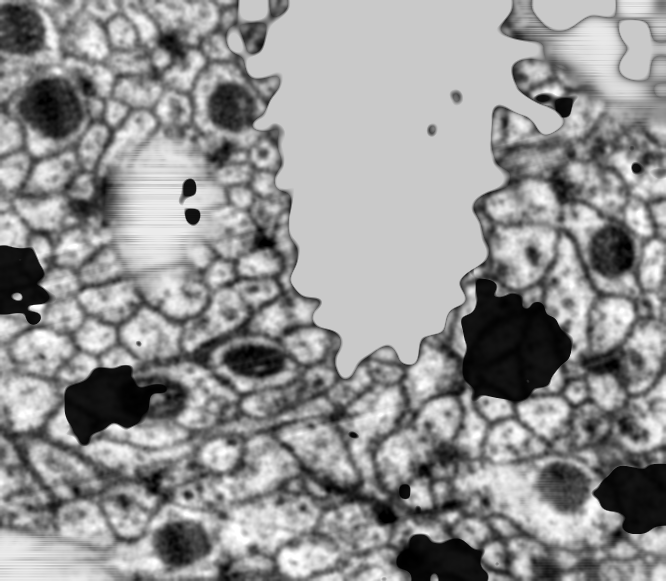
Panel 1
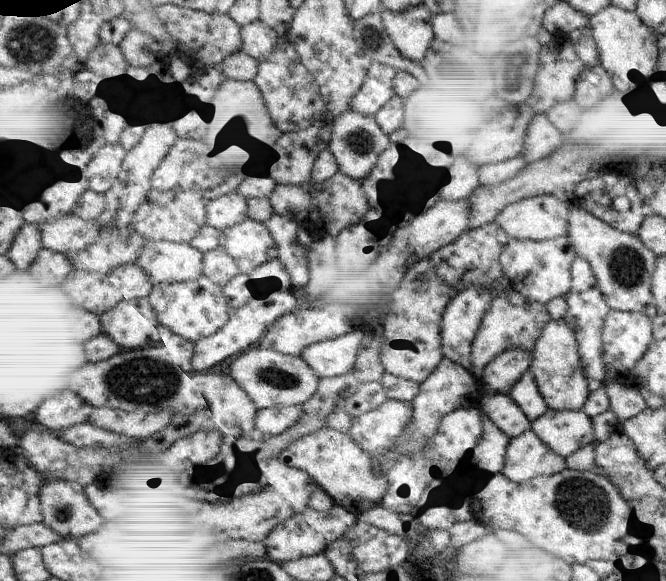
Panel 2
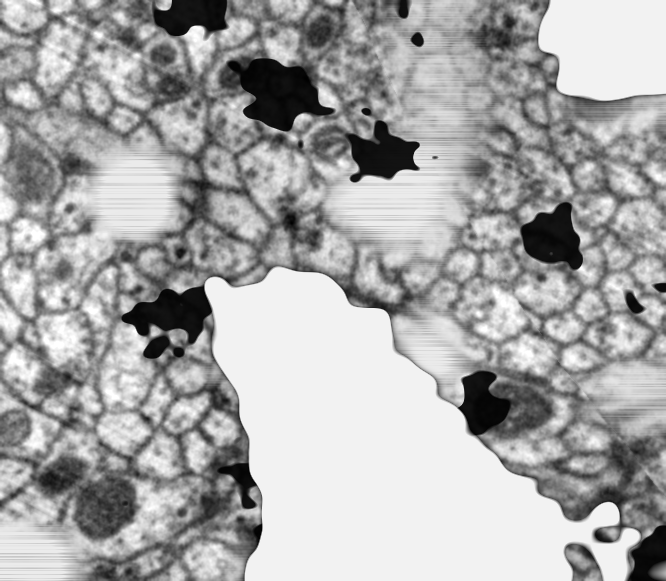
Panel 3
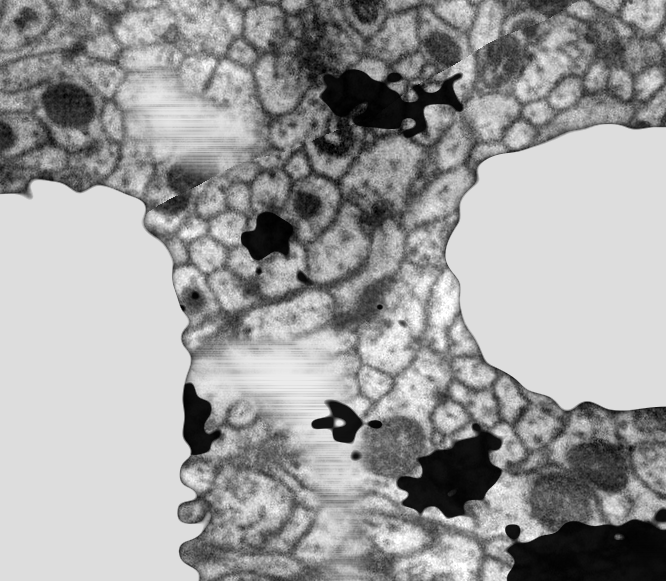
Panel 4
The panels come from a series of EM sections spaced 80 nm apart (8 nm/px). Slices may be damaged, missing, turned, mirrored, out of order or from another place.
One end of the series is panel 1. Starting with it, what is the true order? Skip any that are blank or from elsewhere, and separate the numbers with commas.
1, 2, 3, 4

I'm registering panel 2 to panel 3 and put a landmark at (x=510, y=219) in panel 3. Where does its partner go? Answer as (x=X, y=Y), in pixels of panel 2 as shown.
(x=161, y=249)

